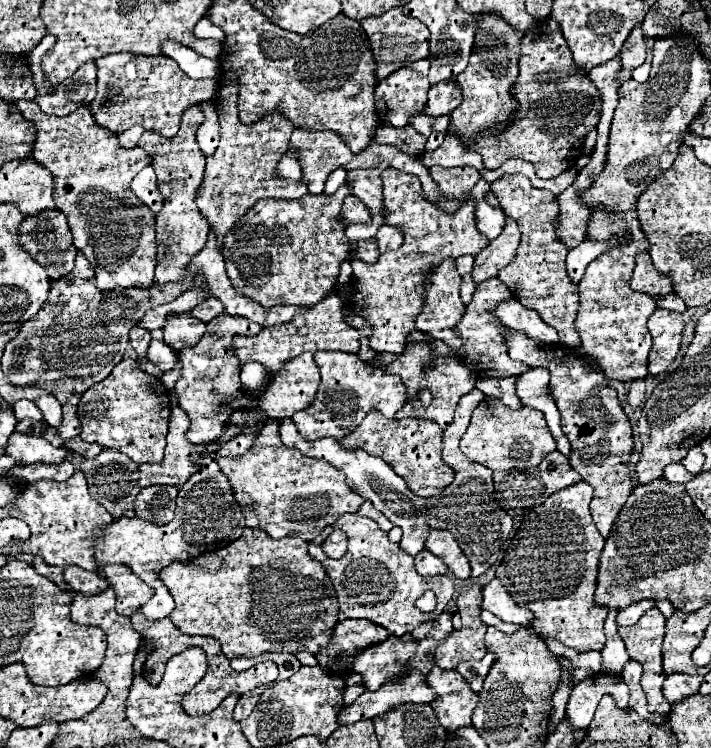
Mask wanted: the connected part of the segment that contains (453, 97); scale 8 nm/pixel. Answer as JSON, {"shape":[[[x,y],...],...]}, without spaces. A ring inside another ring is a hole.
{"shape":[[[456,79],[440,81],[436,85],[430,85],[428,91],[428,103],[426,103],[426,113],[428,115],[446,115],[452,113],[462,101],[460,85]]]}

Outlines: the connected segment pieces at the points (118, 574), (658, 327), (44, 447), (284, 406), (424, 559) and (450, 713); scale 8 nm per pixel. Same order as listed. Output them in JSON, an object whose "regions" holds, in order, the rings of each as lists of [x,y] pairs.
{"regions":[[[[104,565],[102,575],[116,591],[116,611],[120,615],[132,615],[154,595],[154,589],[136,577],[128,565]]],[[[656,309],[648,319],[648,329],[654,341],[648,357],[648,371],[652,375],[658,375],[666,371],[678,355],[684,331],[684,317],[676,311]]],[[[12,433],[6,445],[6,455],[10,455],[18,467],[30,463],[48,463],[48,465],[62,465],[70,455],[64,447],[54,447],[42,437],[26,435],[26,433]]],[[[302,353],[270,379],[260,407],[274,419],[292,417],[314,401],[319,383],[320,372],[312,353]]],[[[422,549],[416,557],[416,571],[424,577],[432,577],[432,575],[440,575],[440,573],[448,573],[448,567],[444,561],[440,561],[440,557],[432,555],[428,549]]],[[[434,665],[432,671],[426,673],[426,685],[438,695],[434,701],[430,701],[430,705],[446,731],[470,725],[478,695],[468,689],[464,677],[456,669],[448,671]]]]}

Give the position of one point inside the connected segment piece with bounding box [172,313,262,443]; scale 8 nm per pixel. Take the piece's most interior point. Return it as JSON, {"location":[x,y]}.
{"location":[211,371]}

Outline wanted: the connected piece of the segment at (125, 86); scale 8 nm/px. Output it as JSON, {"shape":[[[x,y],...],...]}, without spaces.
{"shape":[[[116,53],[100,57],[96,61],[96,67],[98,95],[88,107],[94,121],[112,133],[126,131],[132,125],[142,125],[144,129],[158,131],[162,137],[172,137],[180,127],[182,111],[198,105],[200,101],[210,101],[218,85],[214,79],[190,79],[176,65],[176,61],[168,57]]]}

